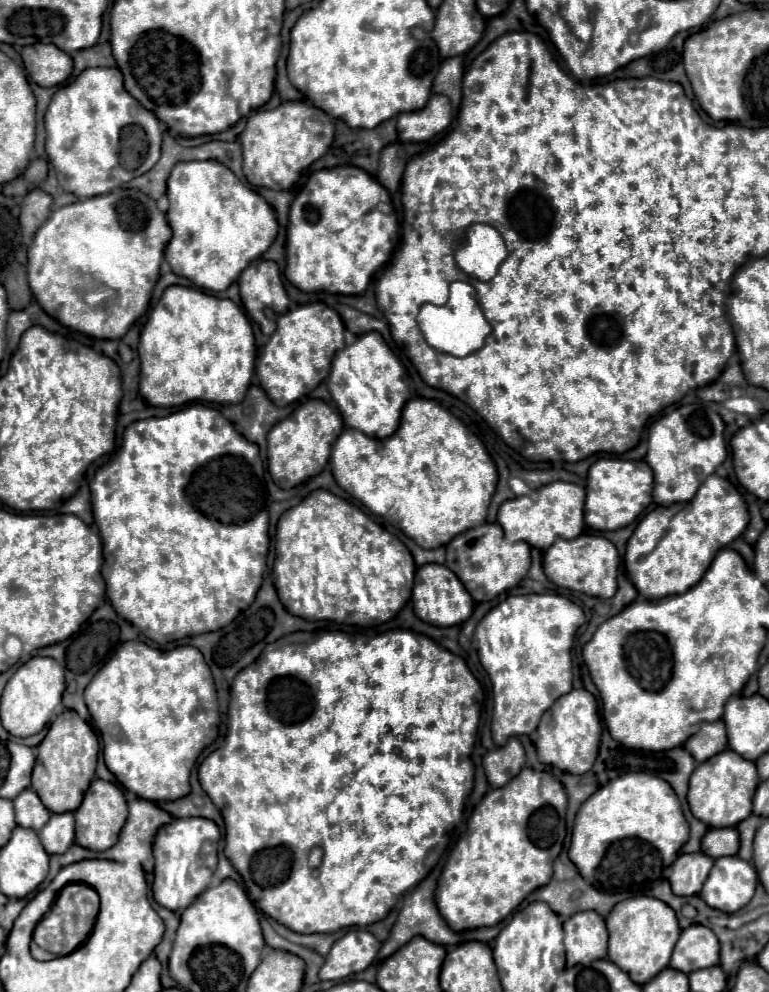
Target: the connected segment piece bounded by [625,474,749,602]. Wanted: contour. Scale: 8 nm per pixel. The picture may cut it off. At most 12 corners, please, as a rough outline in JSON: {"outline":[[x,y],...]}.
{"outline":[[711,474],[693,500],[657,506],[627,542],[651,602],[683,594],[741,536],[749,512]]}

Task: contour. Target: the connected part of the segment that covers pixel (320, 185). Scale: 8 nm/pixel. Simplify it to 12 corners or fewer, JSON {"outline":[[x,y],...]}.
{"outline":[[357,166],[311,174],[289,210],[285,278],[363,294],[399,236]]}

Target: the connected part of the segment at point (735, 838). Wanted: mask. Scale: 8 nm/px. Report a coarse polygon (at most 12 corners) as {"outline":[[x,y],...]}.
{"outline":[[711,828],[701,852],[711,858],[735,856],[735,828]]}

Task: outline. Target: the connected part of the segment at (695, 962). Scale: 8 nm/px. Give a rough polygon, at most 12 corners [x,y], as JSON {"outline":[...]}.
{"outline":[[691,924],[669,966],[689,974],[719,964],[717,936]]}

